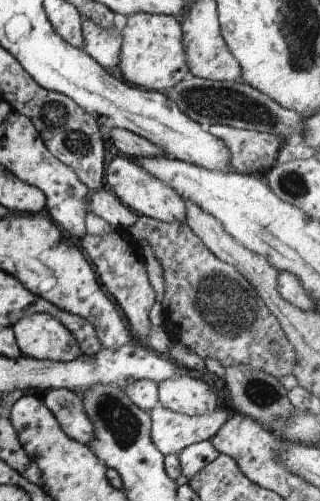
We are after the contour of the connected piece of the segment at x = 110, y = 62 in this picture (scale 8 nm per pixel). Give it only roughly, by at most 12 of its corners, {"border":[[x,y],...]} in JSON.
{"border":[[84,19],[82,50],[106,70],[119,65],[122,31]]}

